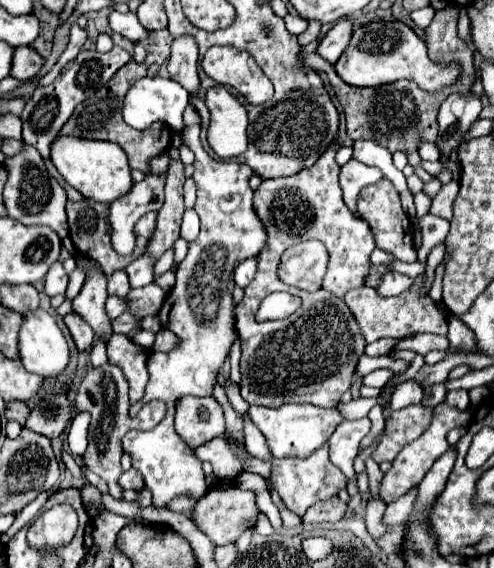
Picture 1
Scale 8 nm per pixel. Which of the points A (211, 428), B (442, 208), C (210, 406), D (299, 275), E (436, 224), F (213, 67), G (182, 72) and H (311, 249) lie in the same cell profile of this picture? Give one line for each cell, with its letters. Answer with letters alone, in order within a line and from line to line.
A C
B
D H
E
F
G

